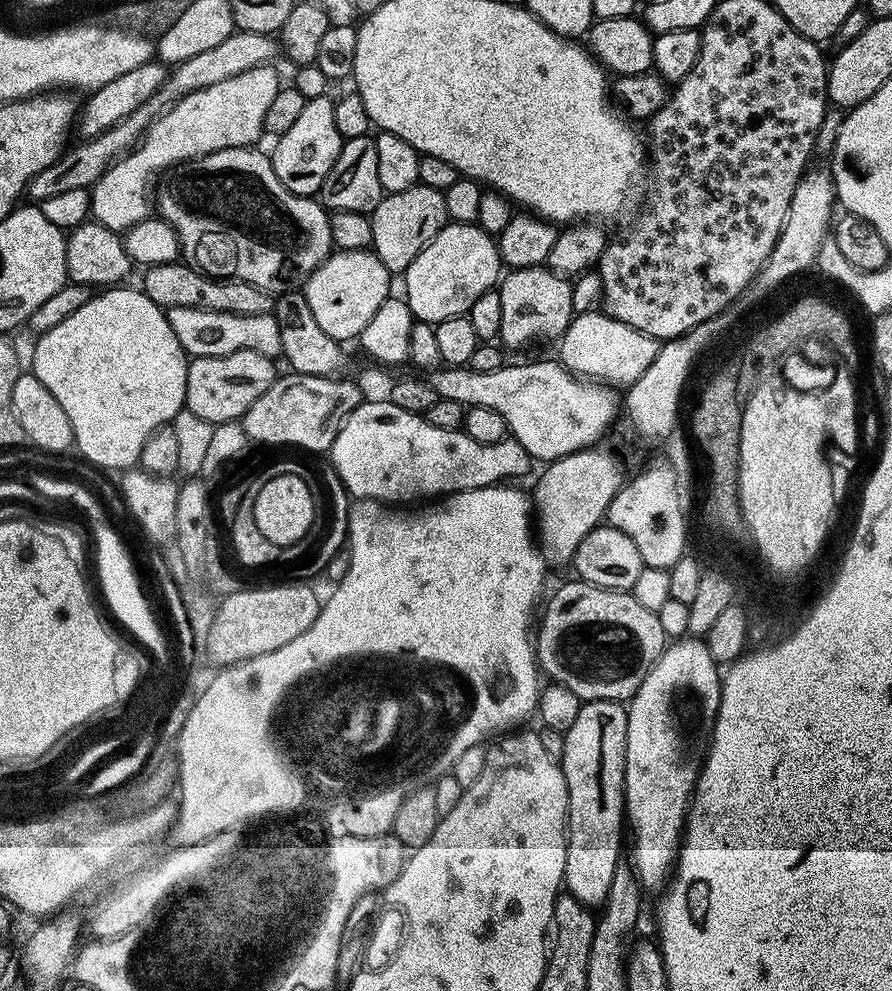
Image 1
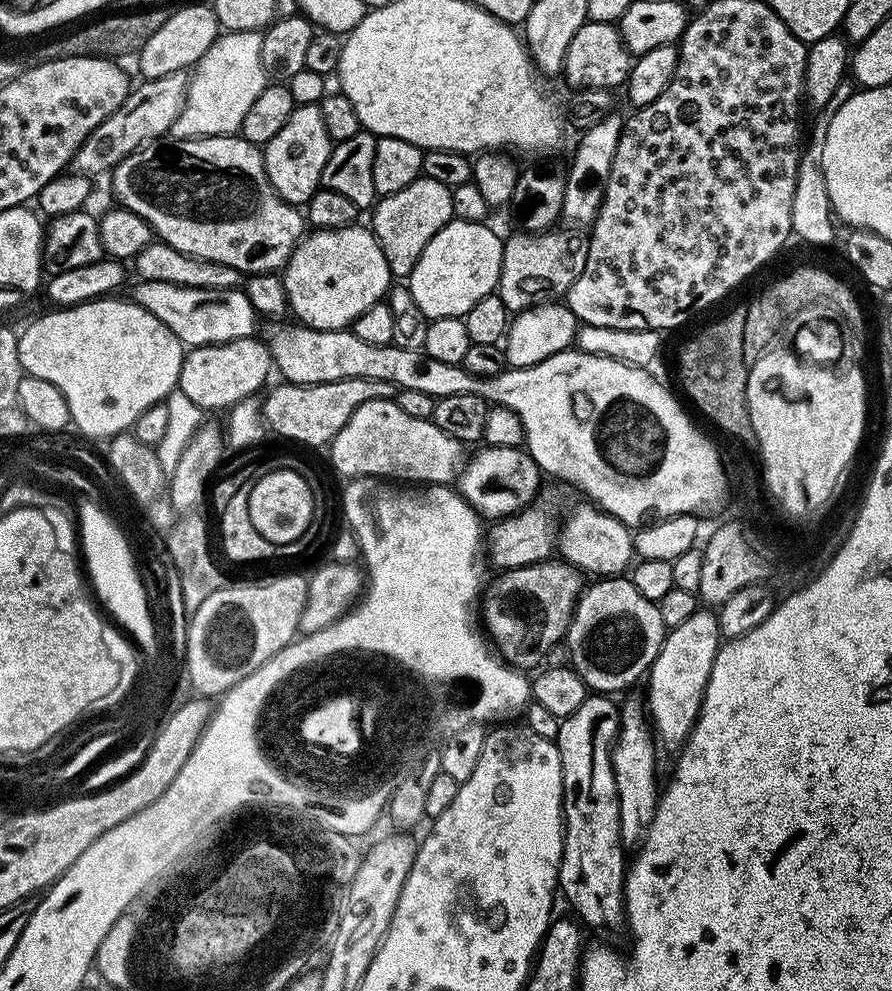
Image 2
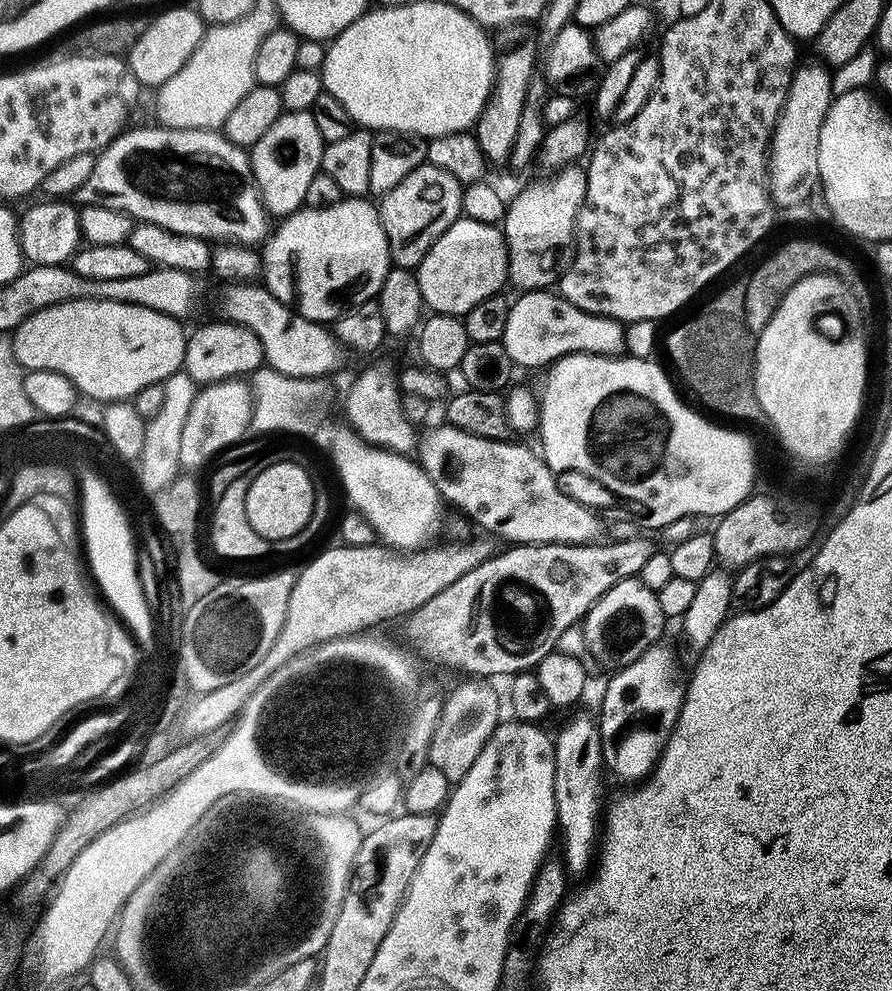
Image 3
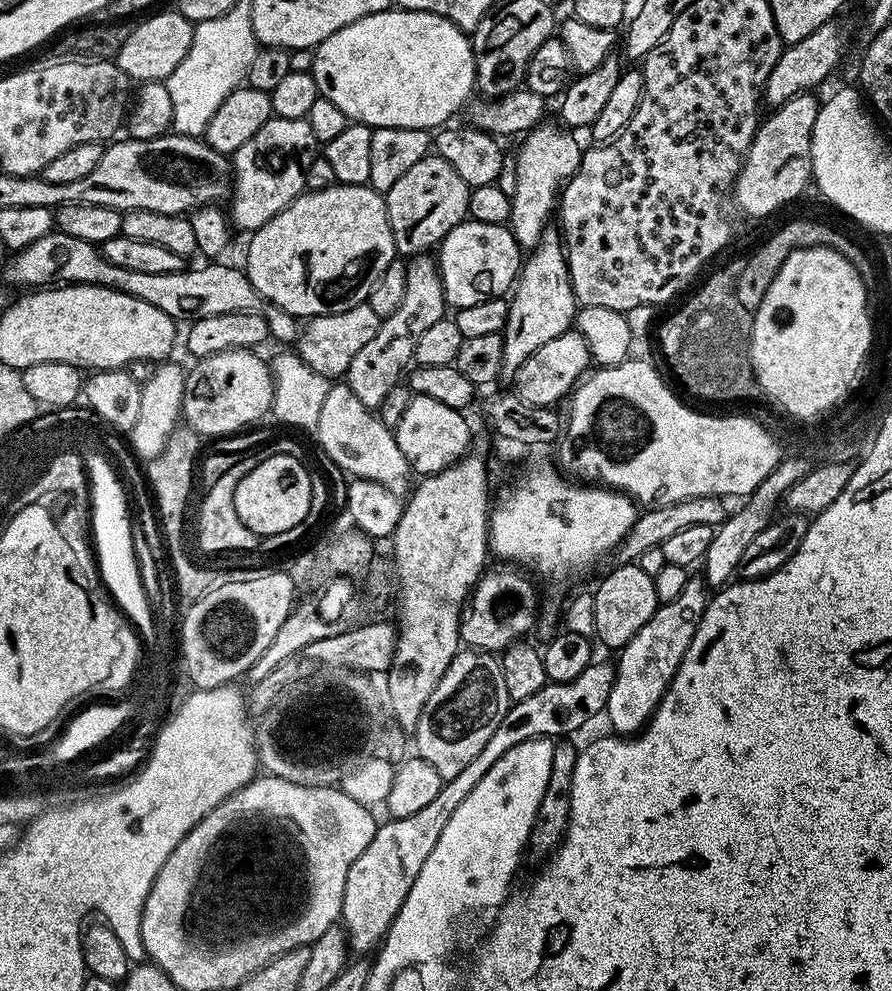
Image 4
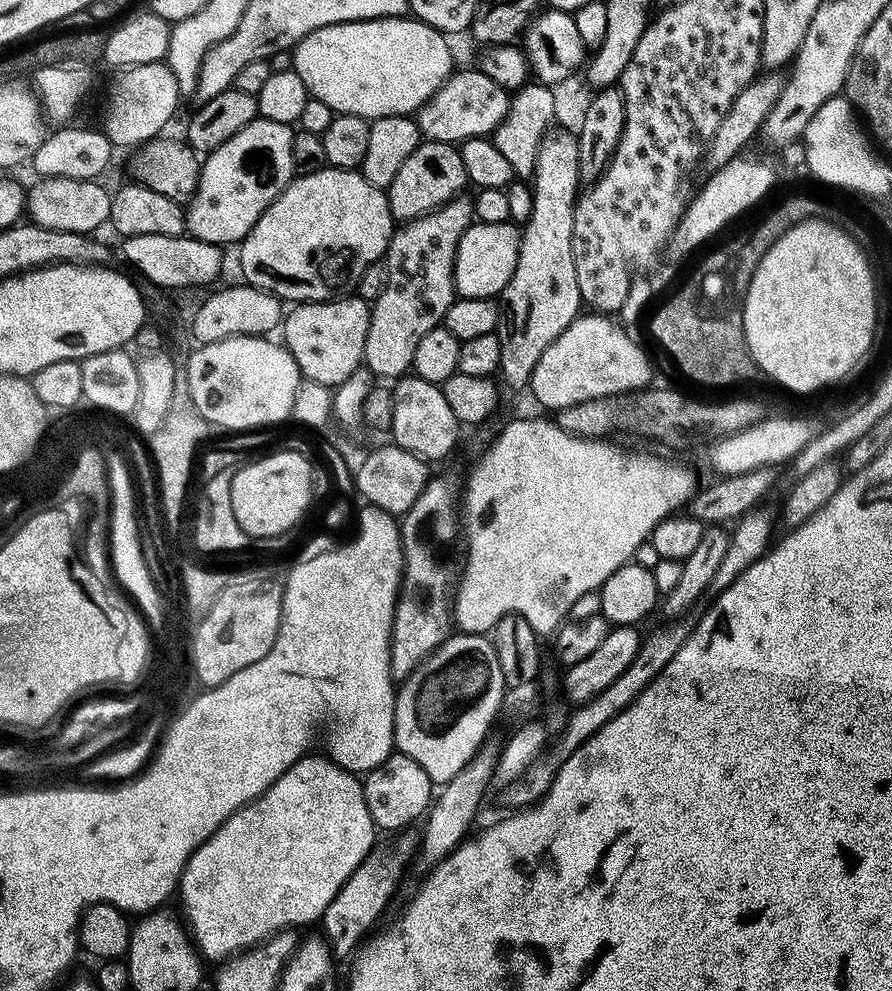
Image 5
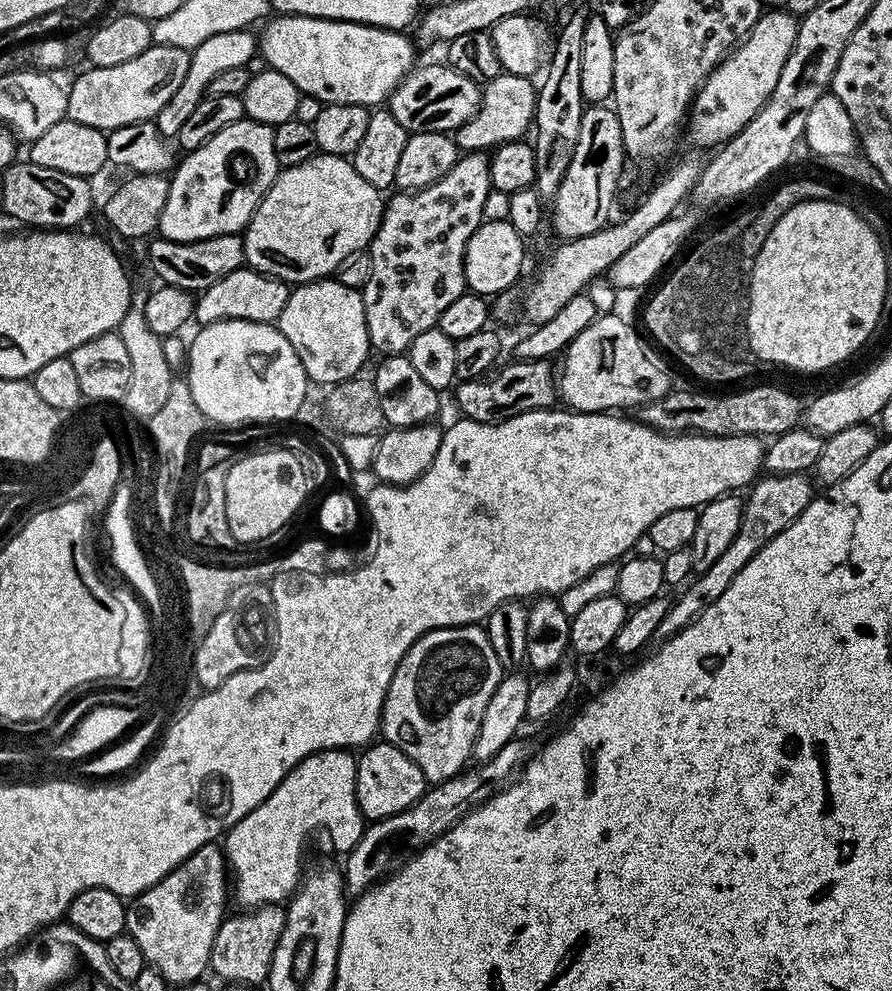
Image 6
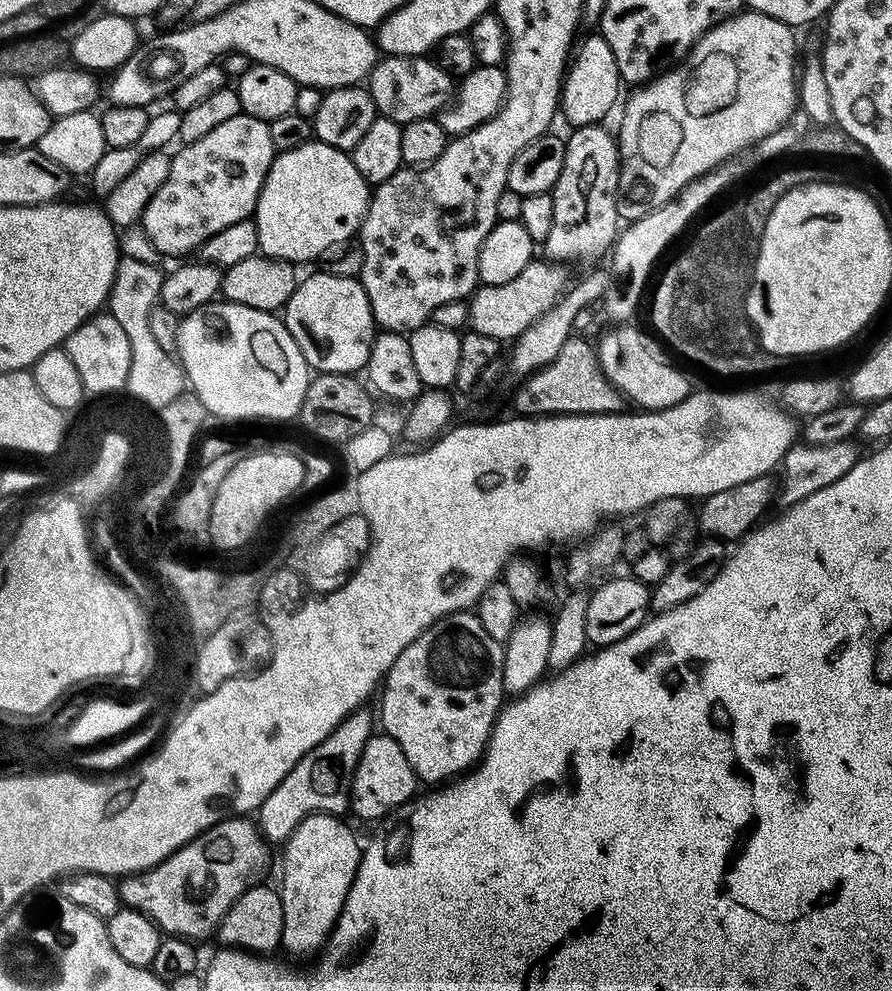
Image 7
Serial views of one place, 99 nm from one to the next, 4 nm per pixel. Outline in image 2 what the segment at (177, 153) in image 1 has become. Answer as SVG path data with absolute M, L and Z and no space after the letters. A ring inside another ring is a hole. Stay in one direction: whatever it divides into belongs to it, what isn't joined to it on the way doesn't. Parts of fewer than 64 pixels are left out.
M224 32L222 36L222 44L224 40L224 56L219 50L207 52L200 60L200 63L195 67L194 75L190 80L190 95L188 101L184 103L184 109L179 118L174 122L171 135L178 140L190 140L202 136L230 136L239 133L242 126L242 120L246 118L246 112L250 110L250 106L254 106L254 98L258 98L258 94L262 94L266 83L266 73L262 66L262 35L260 32Z

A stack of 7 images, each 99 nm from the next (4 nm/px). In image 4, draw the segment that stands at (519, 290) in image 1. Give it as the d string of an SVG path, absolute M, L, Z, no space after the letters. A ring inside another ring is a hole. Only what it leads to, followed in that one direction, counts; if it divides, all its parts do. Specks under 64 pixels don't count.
M541 122L536 127L529 129L526 135L519 141L520 149L516 152L514 163L516 166L516 189L512 195L512 218L510 227L514 238L520 244L521 249L531 250L536 247L537 241L546 231L544 219L548 211L553 211L554 201L561 191L562 185L567 182L578 170L580 157L582 155L582 144L575 140L571 131L565 130L559 123L548 124Z

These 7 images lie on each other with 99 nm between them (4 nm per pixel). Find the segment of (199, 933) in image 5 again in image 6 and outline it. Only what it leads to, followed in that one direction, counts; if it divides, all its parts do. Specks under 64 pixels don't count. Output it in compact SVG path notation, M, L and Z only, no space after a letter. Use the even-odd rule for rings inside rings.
M331 748L330 750L321 750L315 752L306 757L302 762L298 762L298 766L294 766L286 774L286 778L282 778L282 782L275 790L270 794L270 798L266 798L257 808L247 812L243 818L240 819L234 825L229 827L229 830L225 833L225 844L222 844L223 853L225 855L225 861L229 868L232 877L232 894L233 897L241 903L240 906L244 908L260 907L263 904L275 904L283 903L286 899L289 899L292 893L299 885L300 877L302 874L302 858L304 856L304 848L310 835L314 832L328 832L330 836L331 844L341 852L341 854L347 854L352 851L358 841L360 841L361 835L364 833L366 827L366 821L364 815L360 812L360 807L356 801L356 761L357 757L353 755L351 751L342 748Z

